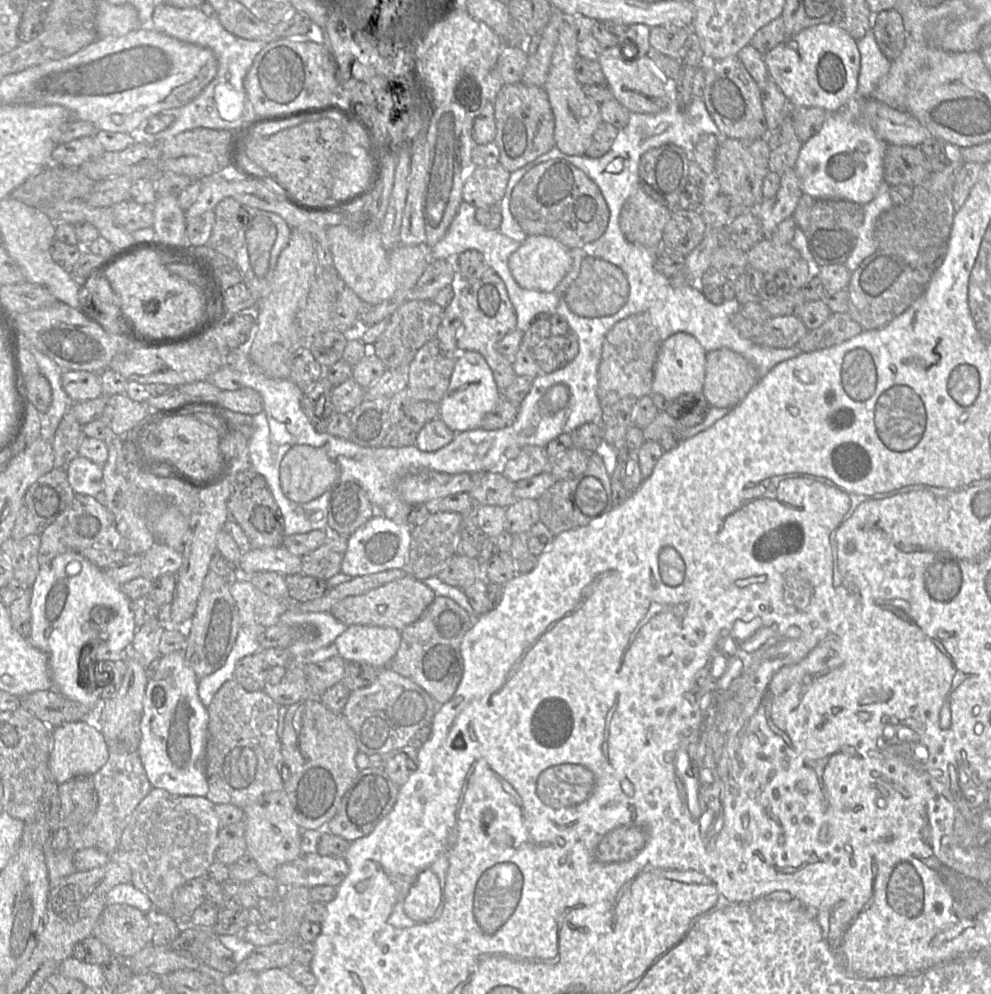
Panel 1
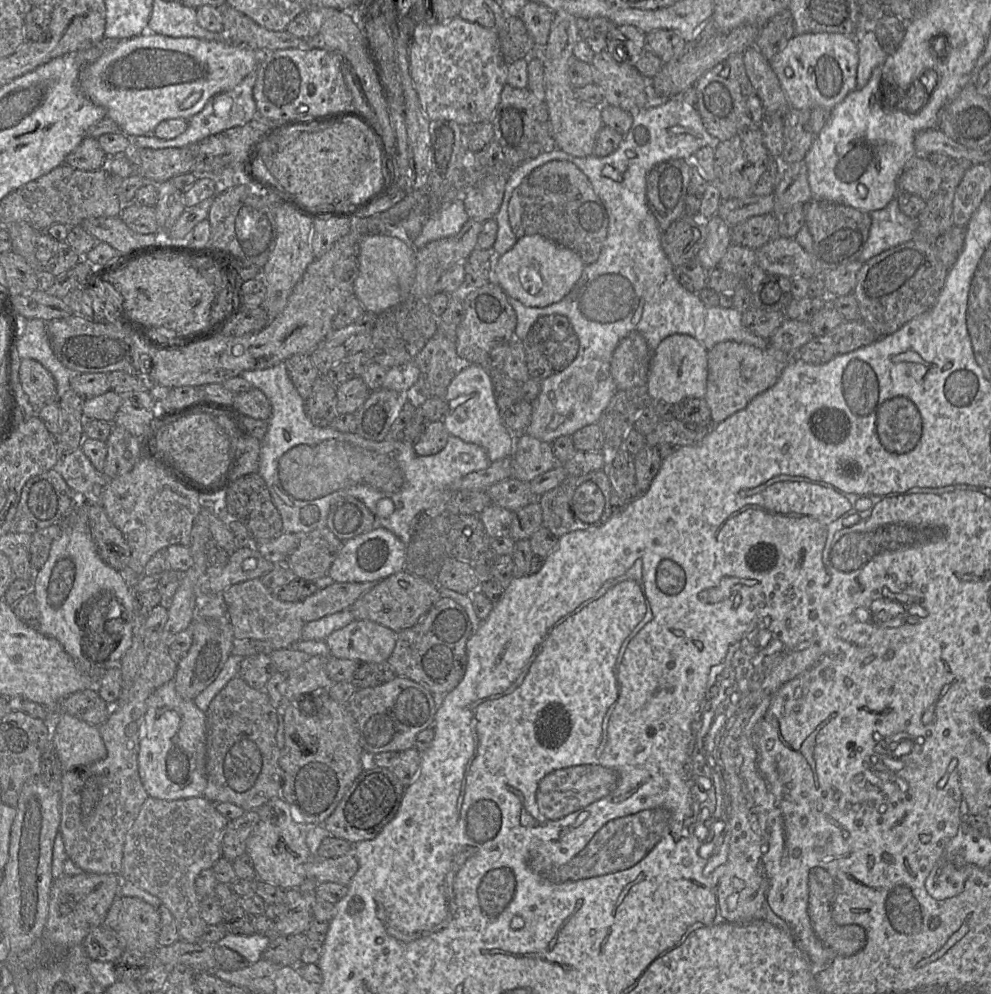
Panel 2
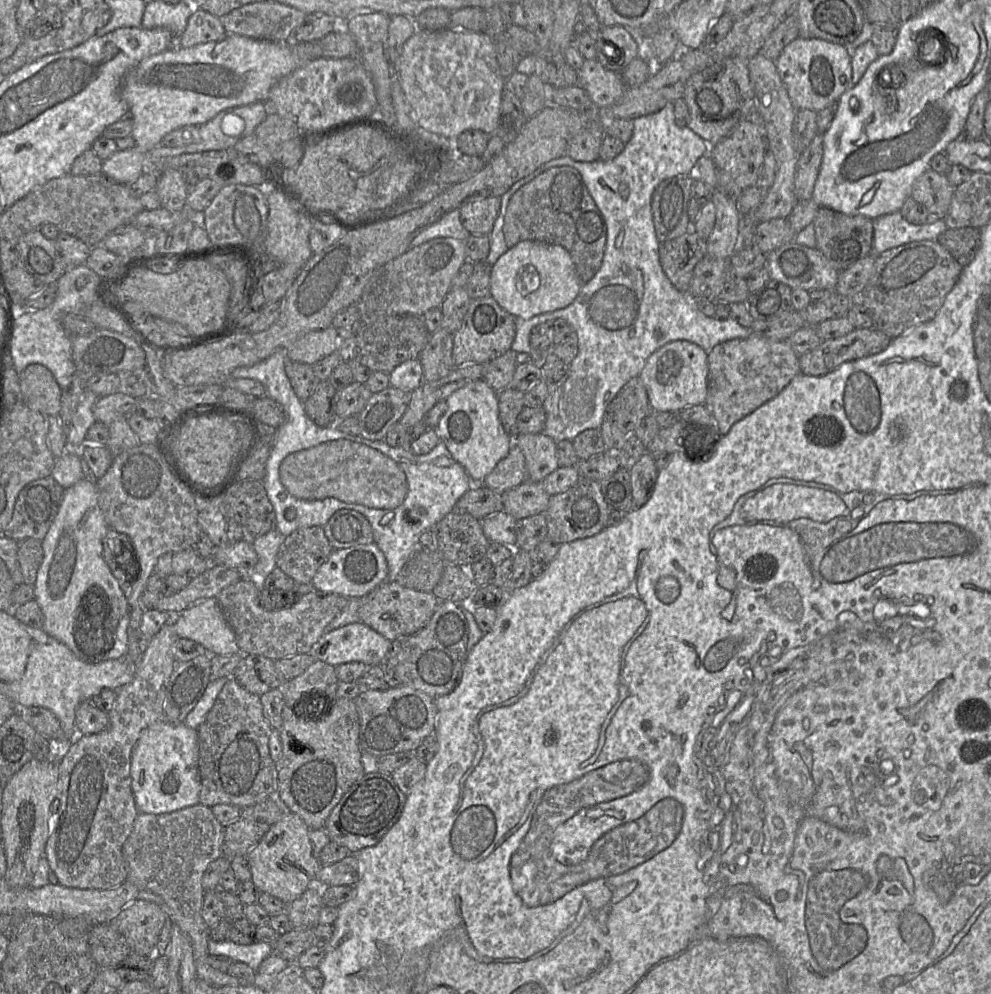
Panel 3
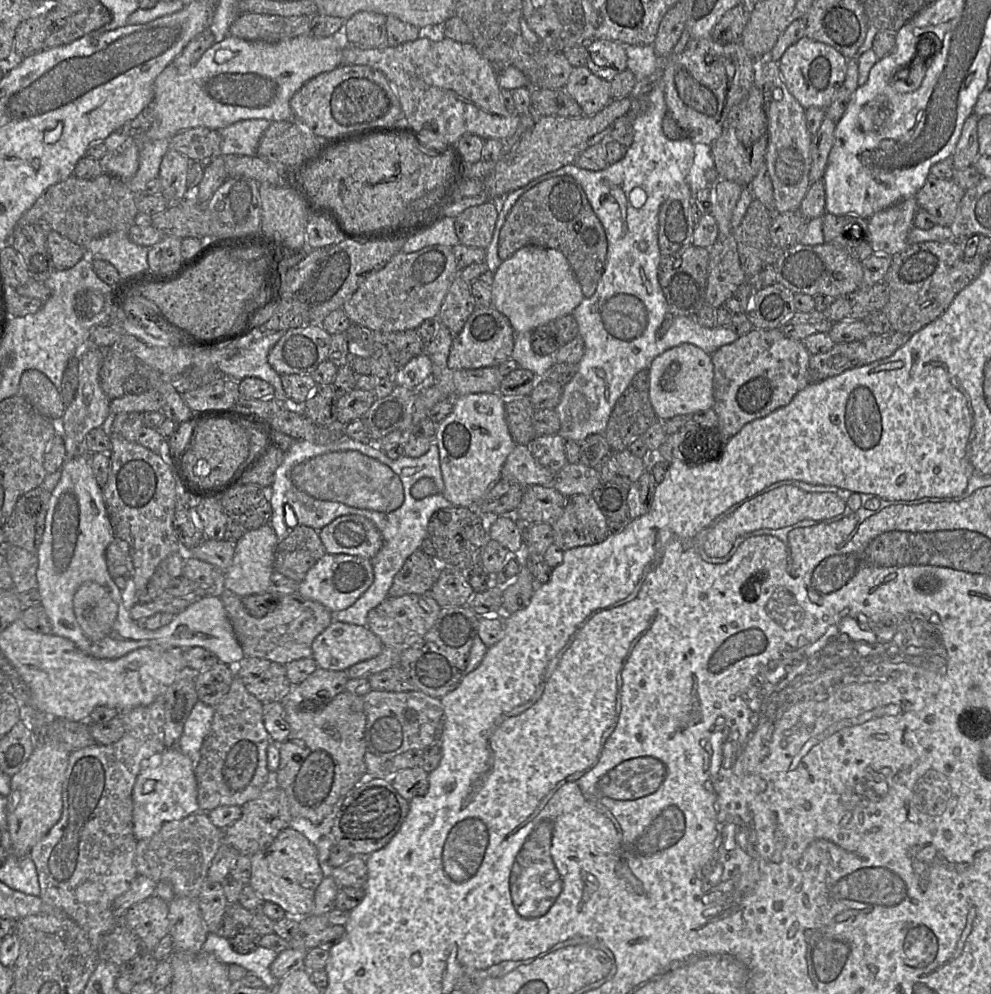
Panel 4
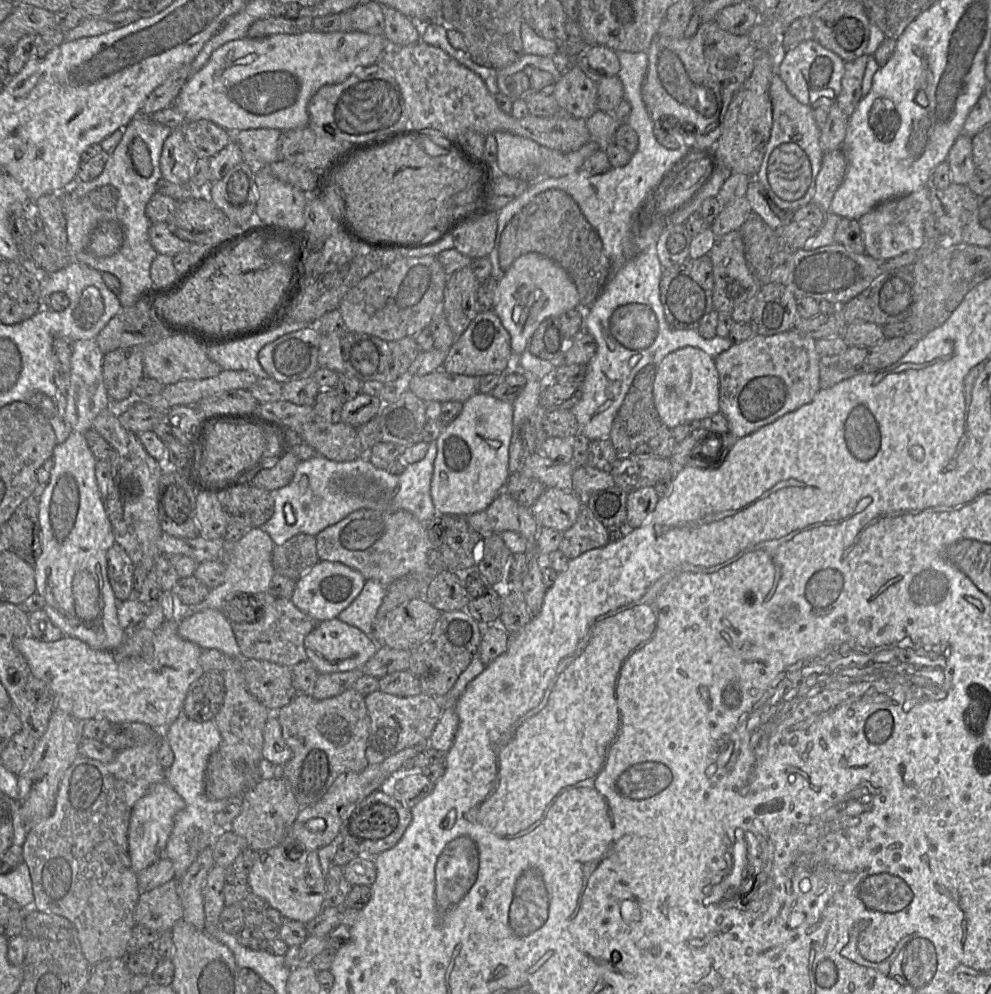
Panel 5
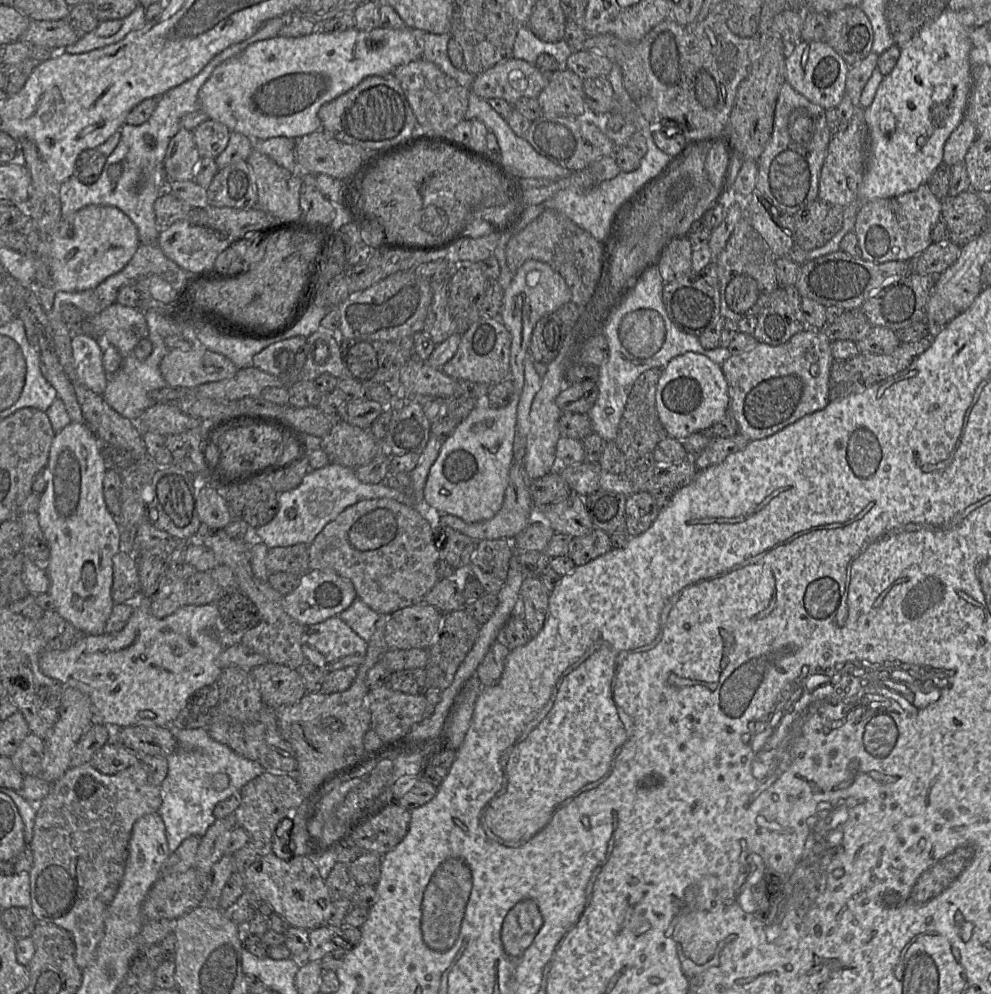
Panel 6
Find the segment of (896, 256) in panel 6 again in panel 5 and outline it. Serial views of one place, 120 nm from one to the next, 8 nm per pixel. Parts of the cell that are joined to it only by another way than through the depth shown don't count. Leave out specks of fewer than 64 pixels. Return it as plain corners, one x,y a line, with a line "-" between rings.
927,186
911,194
876,205
858,219
863,235
865,254
876,260
886,261
908,251
922,248
926,244
924,220
931,213

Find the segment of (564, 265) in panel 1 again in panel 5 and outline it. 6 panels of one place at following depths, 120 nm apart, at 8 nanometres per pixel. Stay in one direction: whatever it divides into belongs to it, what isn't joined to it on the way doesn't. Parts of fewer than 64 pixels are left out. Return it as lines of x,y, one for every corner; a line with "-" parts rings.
530,252
520,256
498,282
494,313
511,336
514,361
528,348
533,333
543,320
548,317
559,317
562,313
575,308
579,308
579,294
575,283
557,262
540,253

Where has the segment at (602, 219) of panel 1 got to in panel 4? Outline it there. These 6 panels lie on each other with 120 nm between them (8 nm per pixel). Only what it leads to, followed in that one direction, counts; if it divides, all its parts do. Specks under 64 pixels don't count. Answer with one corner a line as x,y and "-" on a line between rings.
568,175
550,178
516,201
500,231
498,256
502,261
507,260
527,245
562,252
581,286
583,296
589,298
594,294
605,269
607,238
583,188
574,178

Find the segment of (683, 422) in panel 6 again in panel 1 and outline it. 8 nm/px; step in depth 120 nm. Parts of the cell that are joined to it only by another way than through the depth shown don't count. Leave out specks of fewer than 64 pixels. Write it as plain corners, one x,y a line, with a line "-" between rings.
678,332
663,340
654,366
652,392
670,400
685,393
702,392
706,354
707,352
697,339
685,332

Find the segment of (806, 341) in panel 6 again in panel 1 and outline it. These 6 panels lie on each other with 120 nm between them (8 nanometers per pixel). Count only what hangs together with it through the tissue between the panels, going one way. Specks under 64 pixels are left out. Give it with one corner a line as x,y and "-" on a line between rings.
728,348
707,352
702,393
709,407
733,408
760,378
756,368
742,355

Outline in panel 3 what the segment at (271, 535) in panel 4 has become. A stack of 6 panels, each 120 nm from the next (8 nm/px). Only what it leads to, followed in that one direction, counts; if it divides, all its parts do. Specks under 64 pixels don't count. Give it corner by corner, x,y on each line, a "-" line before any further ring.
276,529
256,538
250,538
257,553
258,561
253,567
253,577
243,578
242,580
260,582
261,587
262,580
276,567
277,553
282,538
283,536

